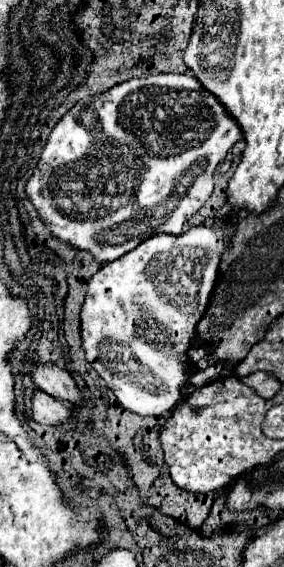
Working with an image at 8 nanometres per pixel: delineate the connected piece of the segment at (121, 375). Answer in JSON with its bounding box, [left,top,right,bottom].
[81,224,233,416]

